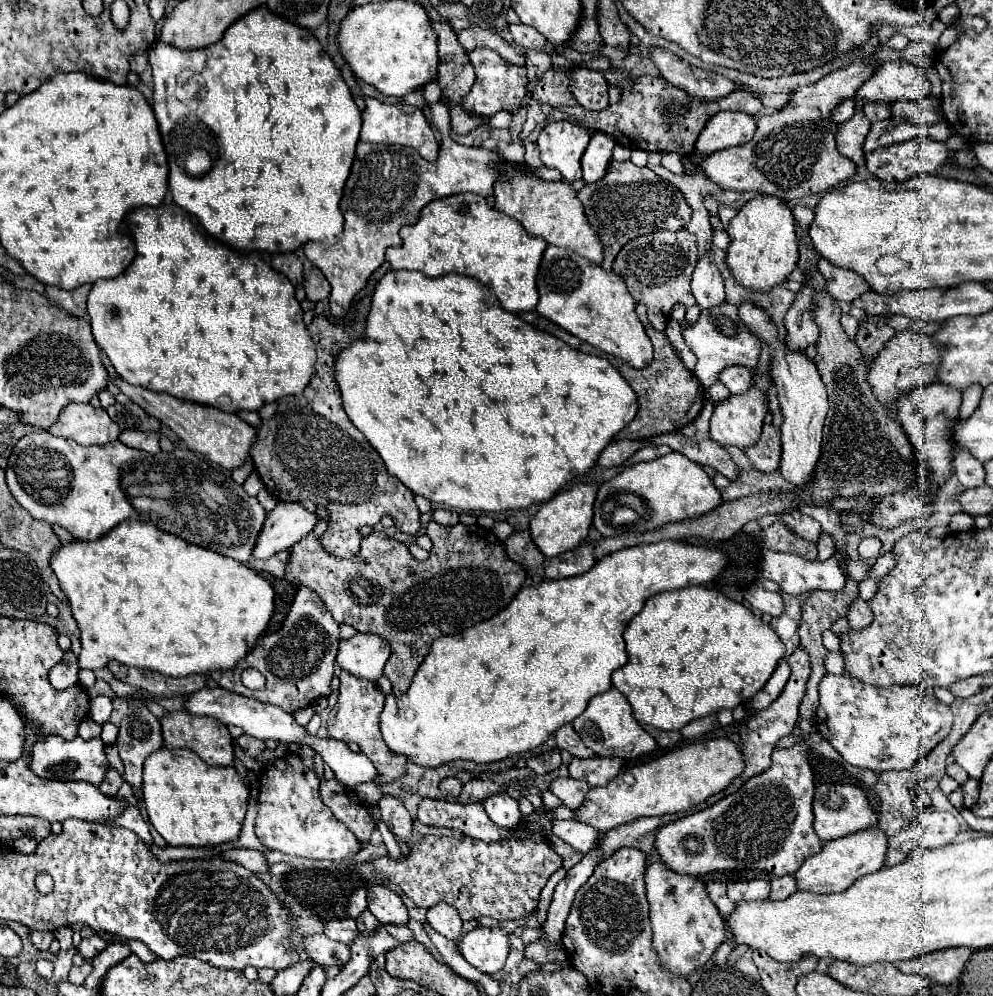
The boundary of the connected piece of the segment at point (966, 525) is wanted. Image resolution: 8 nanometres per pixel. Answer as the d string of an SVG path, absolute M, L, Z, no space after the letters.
M963 512L955 514L950 523L950 530L952 533L959 533L959 531L971 531L973 528L974 518Z

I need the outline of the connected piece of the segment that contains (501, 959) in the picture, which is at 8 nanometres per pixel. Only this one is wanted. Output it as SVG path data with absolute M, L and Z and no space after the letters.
M477 927L463 937L459 951L475 969L493 975L503 969L509 955L509 933L501 927Z

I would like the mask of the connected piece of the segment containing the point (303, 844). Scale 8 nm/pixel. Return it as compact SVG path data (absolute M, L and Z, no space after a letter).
M285 755L275 759L259 775L259 813L255 819L255 833L259 841L273 851L287 855L343 861L361 849L355 835L335 819L331 809L319 797L319 777L313 769L303 765L299 755Z

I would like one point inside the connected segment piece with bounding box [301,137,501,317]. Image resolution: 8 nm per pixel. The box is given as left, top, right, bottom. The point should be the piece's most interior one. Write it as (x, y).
(389, 184)

